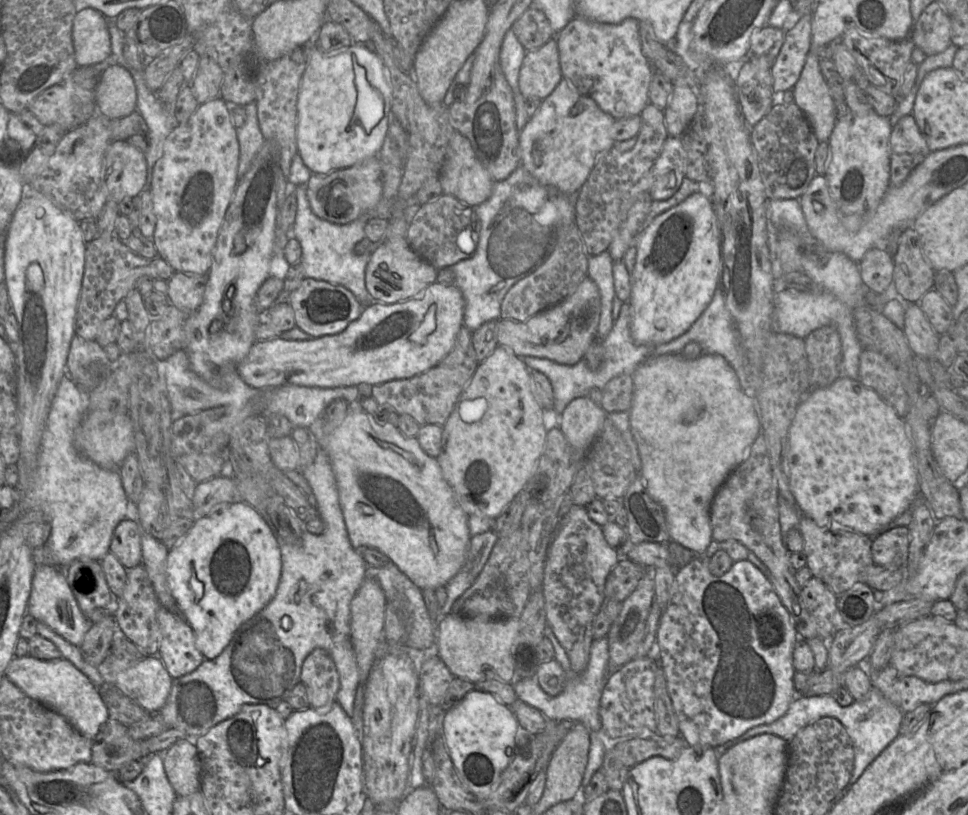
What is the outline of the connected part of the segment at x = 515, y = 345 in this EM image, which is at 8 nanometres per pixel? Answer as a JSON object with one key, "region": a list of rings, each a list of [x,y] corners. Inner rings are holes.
{"region":[[[586,276],[563,301],[525,321],[500,318],[497,321],[498,345],[518,357],[547,358],[560,364],[572,365],[580,361],[596,338],[600,319],[601,298],[598,286]]]}

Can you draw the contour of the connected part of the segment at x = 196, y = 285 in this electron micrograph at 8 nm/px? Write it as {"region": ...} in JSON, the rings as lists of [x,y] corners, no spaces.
{"region":[[[176,271],[168,280],[169,302],[183,311],[195,311],[203,302],[207,274]]]}

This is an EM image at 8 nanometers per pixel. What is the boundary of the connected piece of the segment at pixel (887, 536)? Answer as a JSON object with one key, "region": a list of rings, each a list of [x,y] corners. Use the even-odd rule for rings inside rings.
{"region":[[[900,526],[882,530],[873,537],[871,552],[873,563],[890,568],[907,566],[910,533],[908,527]]]}

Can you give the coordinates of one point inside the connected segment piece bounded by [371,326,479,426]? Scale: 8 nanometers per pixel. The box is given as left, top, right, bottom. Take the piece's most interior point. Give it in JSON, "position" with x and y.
{"position":[430,397]}

